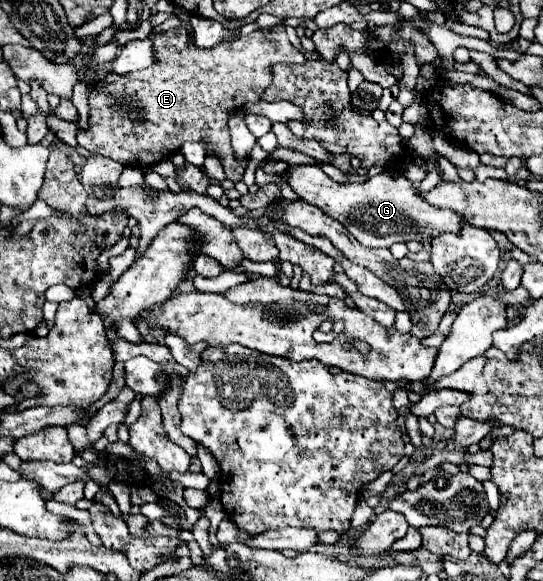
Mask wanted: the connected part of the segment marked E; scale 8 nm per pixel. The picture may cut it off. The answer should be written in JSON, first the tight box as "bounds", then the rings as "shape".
{"bounds":[77,26,307,182],"shape":[[[273,26],[269,30],[275,36],[275,44],[265,38],[261,30],[255,30],[251,34],[241,34],[235,40],[219,42],[213,48],[199,48],[191,46],[187,40],[187,31],[184,27],[175,27],[159,32],[153,36],[153,48],[155,48],[155,64],[147,70],[129,72],[123,76],[107,74],[103,80],[95,82],[89,94],[89,130],[79,132],[77,140],[83,148],[87,148],[93,154],[107,156],[119,164],[125,166],[151,166],[157,164],[169,156],[175,154],[175,150],[185,140],[201,140],[205,136],[211,136],[211,150],[217,152],[217,156],[223,160],[225,174],[229,180],[239,182],[243,178],[243,172],[248,165],[248,160],[243,164],[237,162],[231,146],[231,137],[227,126],[229,116],[239,110],[247,102],[259,102],[265,88],[271,84],[271,66],[279,62],[289,64],[303,64],[307,58],[287,40],[285,26]]]}

